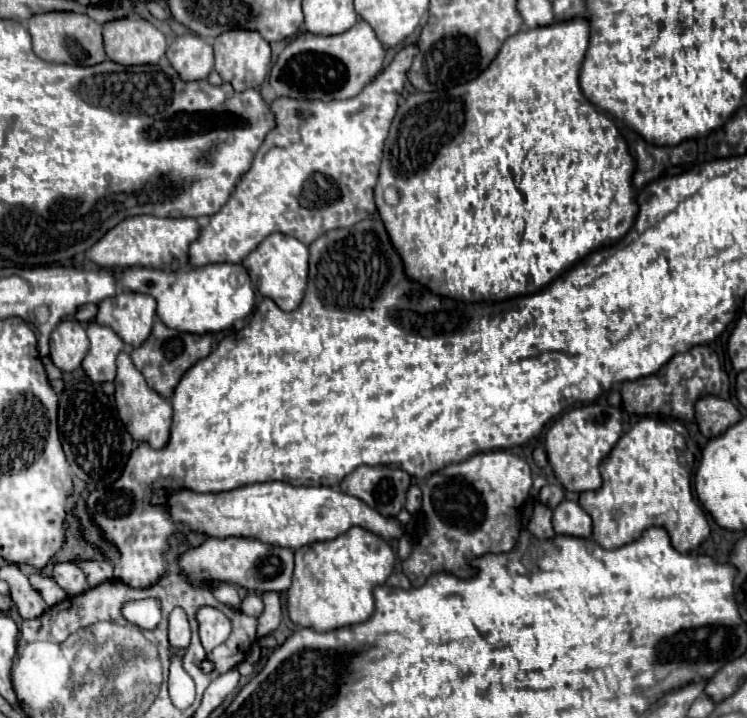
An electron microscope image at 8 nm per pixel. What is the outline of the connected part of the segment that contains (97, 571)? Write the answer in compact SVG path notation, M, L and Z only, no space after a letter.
M82 561L80 569L86 573L90 587L112 579L112 565L108 561Z

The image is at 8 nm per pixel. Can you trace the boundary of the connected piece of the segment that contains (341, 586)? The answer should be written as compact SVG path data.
M352 527L332 541L304 545L296 551L292 587L286 593L290 621L314 631L334 631L366 621L374 611L372 589L388 579L394 559L390 545L362 527Z

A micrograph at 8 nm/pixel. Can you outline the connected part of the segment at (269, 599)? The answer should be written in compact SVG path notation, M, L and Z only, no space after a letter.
M274 591L264 593L264 611L258 617L258 633L256 633L256 637L260 639L260 637L270 635L280 625L280 617L282 617L280 597Z

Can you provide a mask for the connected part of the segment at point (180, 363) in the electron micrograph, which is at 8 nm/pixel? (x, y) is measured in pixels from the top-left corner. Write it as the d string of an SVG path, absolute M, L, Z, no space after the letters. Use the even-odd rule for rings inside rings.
M156 319L150 337L136 349L130 351L130 359L132 363L142 371L142 375L146 377L148 385L158 391L164 397L170 397L176 383L180 381L180 377L202 357L206 357L212 351L212 335L204 333L204 335L192 335L192 333L182 333L176 329L170 329L166 325L162 325L162 321Z

